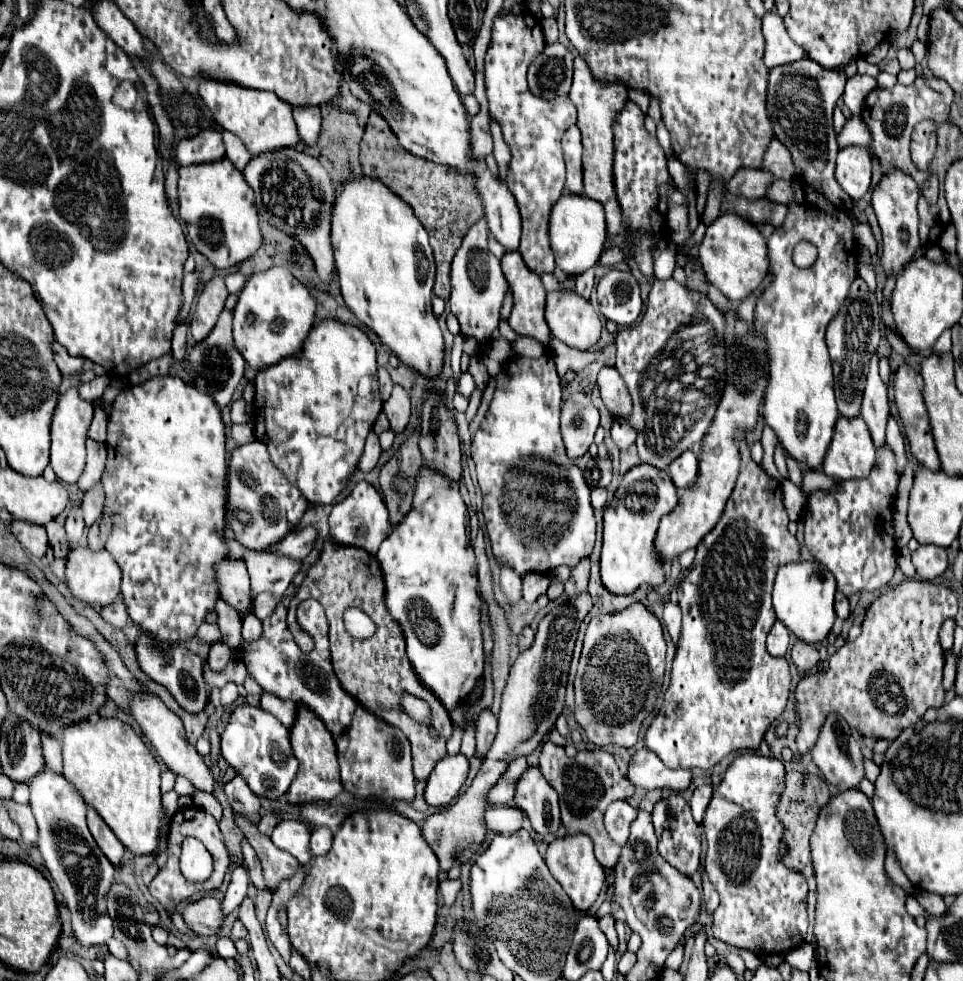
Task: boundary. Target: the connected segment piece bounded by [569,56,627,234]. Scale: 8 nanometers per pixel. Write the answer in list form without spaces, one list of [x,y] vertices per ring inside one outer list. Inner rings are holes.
[[[577,56],[569,98],[577,106],[577,114],[579,114],[577,126],[583,136],[583,186],[585,186],[583,194],[603,204],[607,232],[619,234],[621,232],[621,204],[617,202],[617,192],[613,186],[613,122],[627,102],[627,88],[621,84],[601,86],[597,80],[593,80],[585,60]]]

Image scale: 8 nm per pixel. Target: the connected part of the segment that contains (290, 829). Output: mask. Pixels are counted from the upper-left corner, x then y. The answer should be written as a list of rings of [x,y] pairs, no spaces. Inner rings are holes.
[[[281,820],[273,834],[271,834],[271,840],[277,848],[281,850],[287,850],[289,854],[293,854],[299,862],[307,864],[309,862],[309,836],[311,836],[311,830],[299,822],[299,820]]]

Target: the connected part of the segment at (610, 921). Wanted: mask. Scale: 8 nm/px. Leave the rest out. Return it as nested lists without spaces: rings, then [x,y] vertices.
[[[605,916],[605,918],[601,918],[599,920],[599,926],[601,926],[601,930],[605,932],[605,936],[607,936],[607,940],[609,940],[609,944],[617,944],[617,930],[615,930],[615,918],[613,916]]]

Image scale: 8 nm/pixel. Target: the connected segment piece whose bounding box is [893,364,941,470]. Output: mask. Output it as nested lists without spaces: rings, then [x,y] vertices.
[[[907,364],[899,366],[895,372],[895,380],[893,380],[893,388],[895,388],[895,406],[897,406],[897,414],[903,422],[905,434],[909,438],[909,446],[913,456],[927,466],[929,470],[939,470],[941,468],[941,460],[933,442],[933,434],[929,430],[929,412],[925,410],[925,400],[921,398],[921,390],[923,390],[923,378]]]

